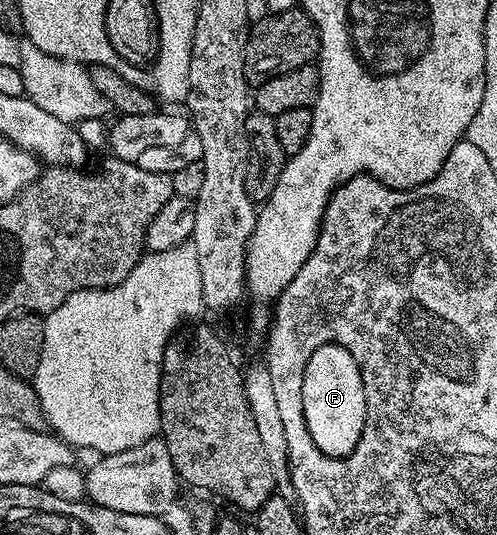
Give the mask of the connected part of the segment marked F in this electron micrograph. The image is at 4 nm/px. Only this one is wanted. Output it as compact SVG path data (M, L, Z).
M325 344L308 358L302 375L302 413L308 434L321 452L337 457L352 454L364 430L366 403L360 366L348 350L338 344Z

